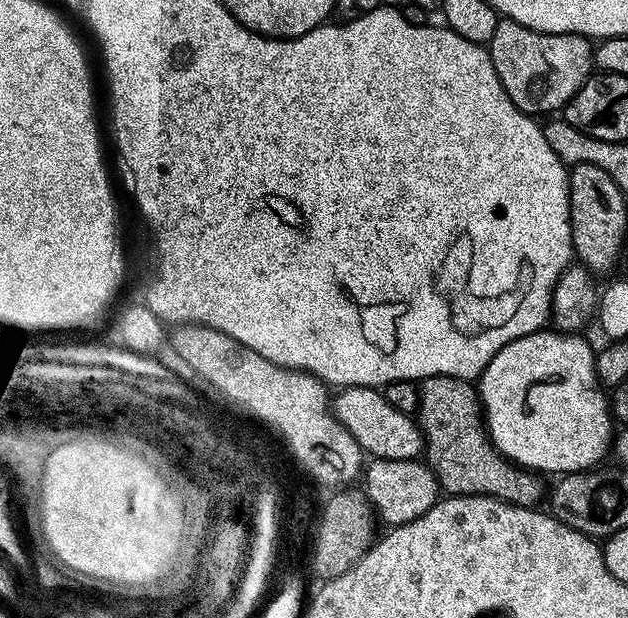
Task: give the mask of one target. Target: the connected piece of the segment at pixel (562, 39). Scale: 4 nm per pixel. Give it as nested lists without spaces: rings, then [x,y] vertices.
[[[503,18],[497,24],[497,32],[493,32],[489,49],[493,68],[497,68],[497,76],[509,100],[513,100],[518,110],[532,116],[547,114],[550,110],[562,111],[567,102],[593,74],[593,46],[581,34],[546,34],[537,32],[533,28],[525,28],[525,24],[517,24],[511,18]]]

